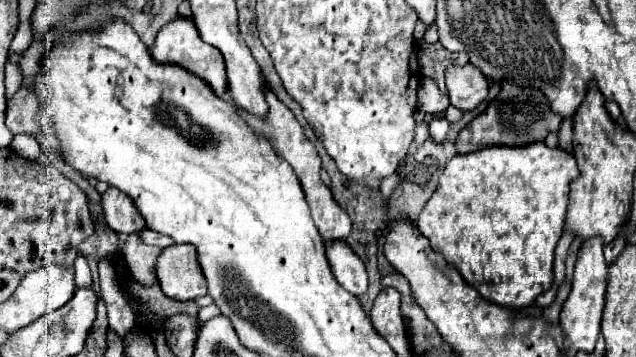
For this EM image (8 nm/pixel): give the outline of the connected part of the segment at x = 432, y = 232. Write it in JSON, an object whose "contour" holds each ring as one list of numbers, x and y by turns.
{"contour":[[544,142,520,148,494,146,476,154,460,154,446,162,440,184,424,204,416,226,430,240,432,248,446,258,448,266,456,268,484,300,504,308,524,308,552,286,554,248,562,236,572,178,578,178,574,154,550,148]]}

